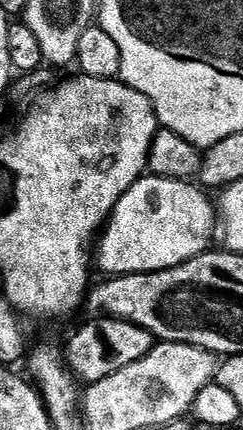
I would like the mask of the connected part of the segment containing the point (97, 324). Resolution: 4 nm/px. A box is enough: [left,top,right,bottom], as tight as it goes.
[63,316,155,383]

